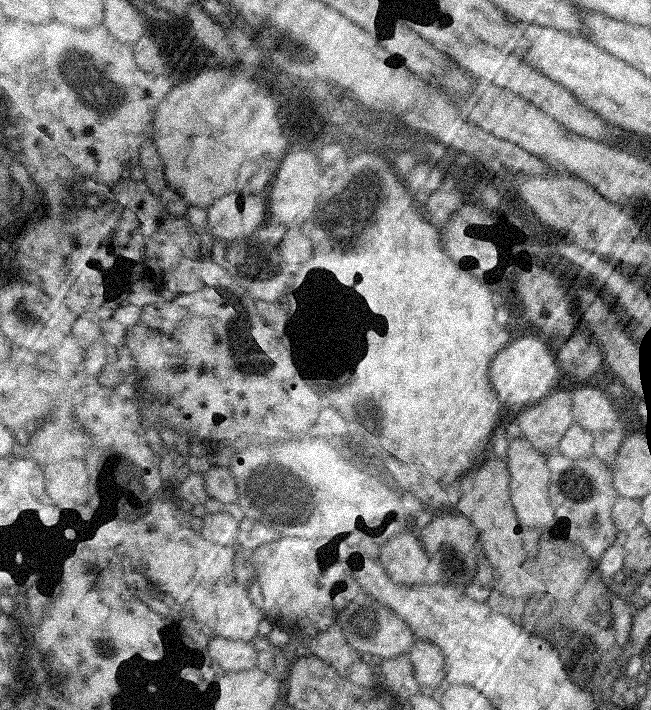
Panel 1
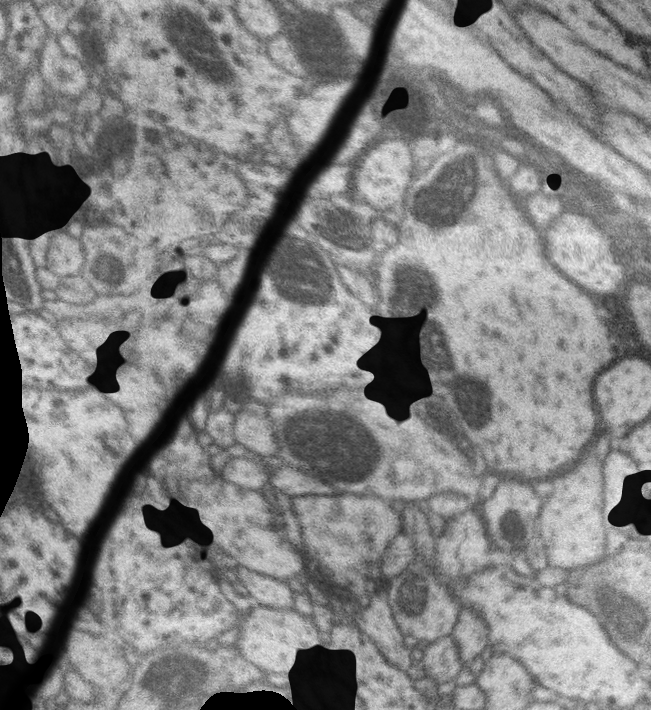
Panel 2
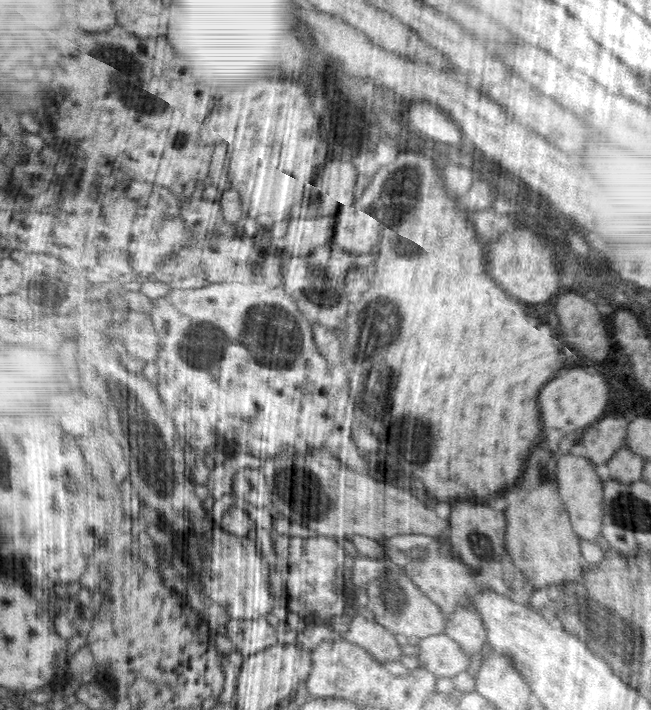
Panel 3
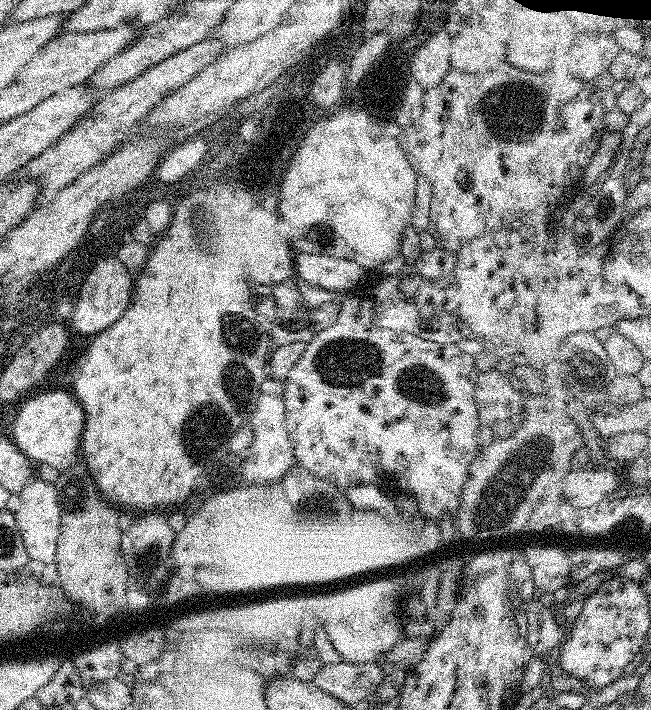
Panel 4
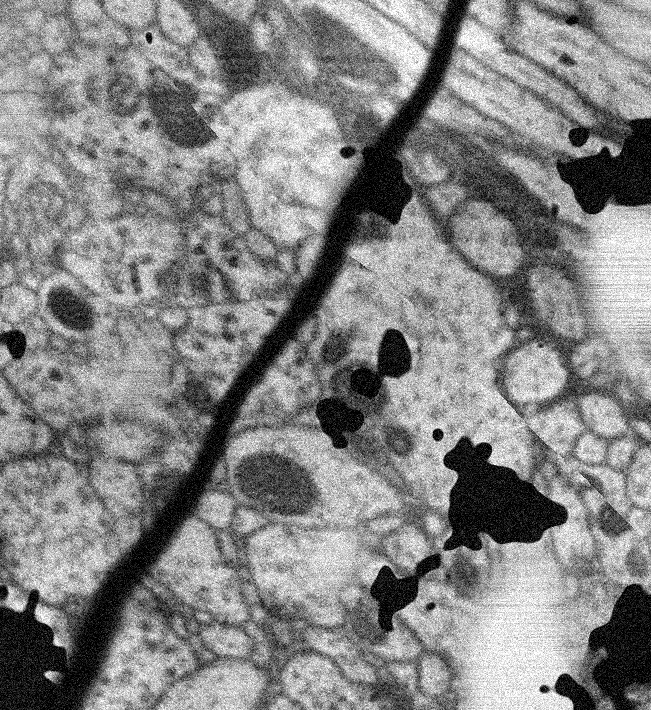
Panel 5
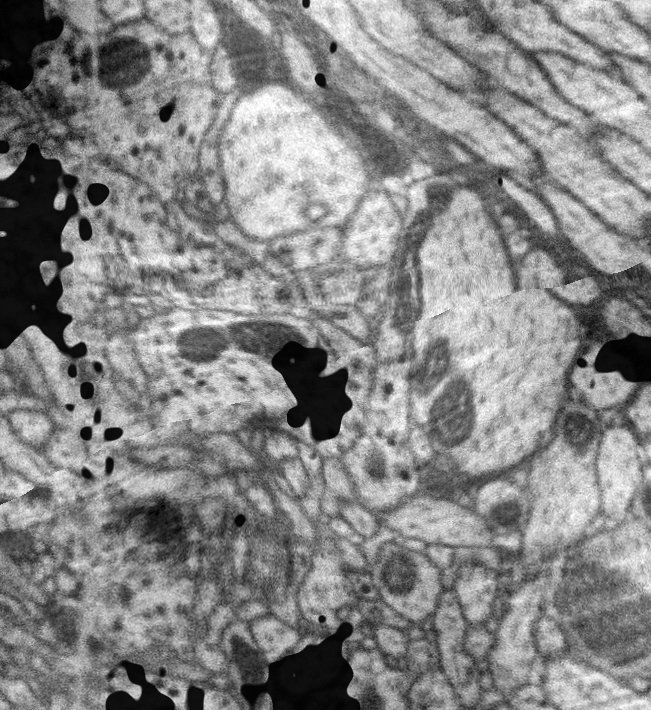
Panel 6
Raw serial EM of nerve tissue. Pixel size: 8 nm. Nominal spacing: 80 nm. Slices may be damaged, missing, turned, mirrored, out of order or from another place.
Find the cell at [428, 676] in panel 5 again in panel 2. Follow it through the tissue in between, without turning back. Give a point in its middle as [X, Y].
[473, 636]

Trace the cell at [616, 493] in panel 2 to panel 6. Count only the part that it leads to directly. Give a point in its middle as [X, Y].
[621, 472]

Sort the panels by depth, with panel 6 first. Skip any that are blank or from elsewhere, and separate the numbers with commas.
6, 4, 3, 2, 1, 5

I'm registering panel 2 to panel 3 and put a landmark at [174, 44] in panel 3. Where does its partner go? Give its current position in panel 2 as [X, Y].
[250, 21]

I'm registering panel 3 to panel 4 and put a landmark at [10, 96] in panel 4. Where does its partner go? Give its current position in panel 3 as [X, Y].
[626, 72]

